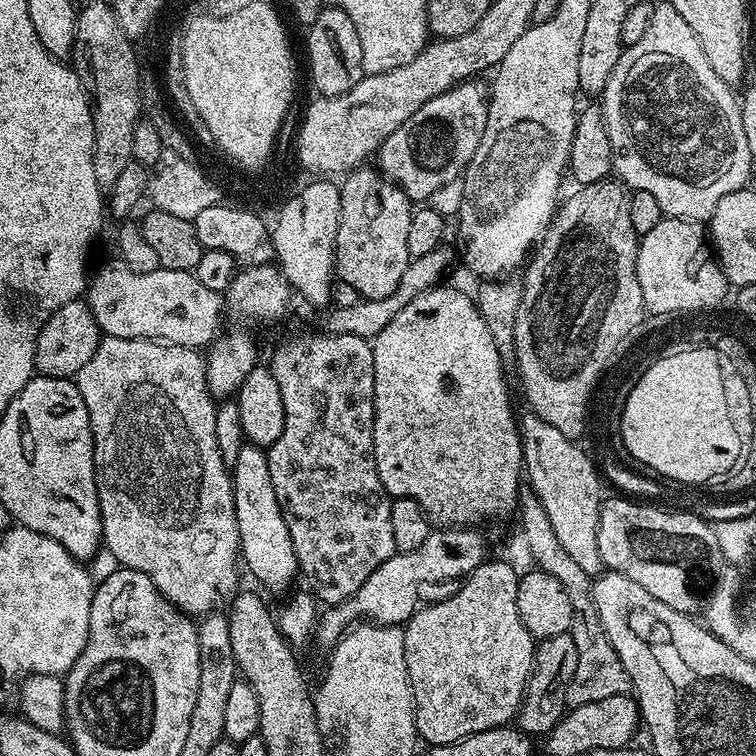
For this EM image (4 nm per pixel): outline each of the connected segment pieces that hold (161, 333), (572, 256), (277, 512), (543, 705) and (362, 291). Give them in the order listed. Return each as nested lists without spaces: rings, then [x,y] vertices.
[[[122,262],[104,264],[91,273],[86,303],[104,336],[131,340],[159,340],[183,348],[207,349],[221,335],[220,319],[226,316],[221,293],[198,282],[195,271],[183,272],[158,267],[146,274],[130,270]]]
[[[609,178],[602,182],[581,184],[575,190],[577,192],[569,200],[567,197],[557,207],[556,215],[552,217],[552,222],[548,225],[547,232],[544,233],[539,241],[534,255],[527,261],[526,269],[528,268],[528,273],[525,274],[524,280],[522,279],[518,322],[514,322],[516,368],[518,373],[520,372],[520,384],[524,387],[524,396],[528,399],[527,407],[535,416],[542,418],[542,422],[548,422],[550,426],[554,426],[554,430],[560,430],[562,434],[575,432],[580,428],[578,422],[584,419],[581,412],[588,410],[587,390],[591,390],[592,380],[596,380],[596,375],[600,373],[600,367],[606,366],[608,352],[616,349],[616,340],[620,340],[620,336],[624,336],[625,330],[635,333],[641,327],[639,324],[643,322],[644,316],[646,317],[642,286],[638,286],[638,270],[636,269],[640,242],[634,230],[634,225],[630,222],[630,198],[632,197],[632,192],[628,185],[619,178]]]
[[[245,443],[244,448],[238,450],[238,462],[230,473],[243,567],[245,564],[252,571],[253,578],[272,592],[280,592],[288,587],[291,589],[292,579],[298,576],[296,555],[290,542],[286,518],[278,506],[278,494],[274,494],[274,482],[270,482],[267,451],[257,448],[255,444]]]
[[[558,634],[536,644],[536,653],[532,656],[532,672],[528,675],[524,700],[515,718],[521,732],[533,738],[543,738],[560,721],[566,711],[564,691],[570,678],[574,678],[574,666],[578,666],[578,650],[574,650],[572,635]]]
[[[359,166],[343,177],[340,190],[340,217],[336,235],[335,275],[342,282],[354,286],[360,298],[381,300],[402,282],[410,259],[406,250],[406,237],[410,218],[414,211],[413,201],[375,167]]]

